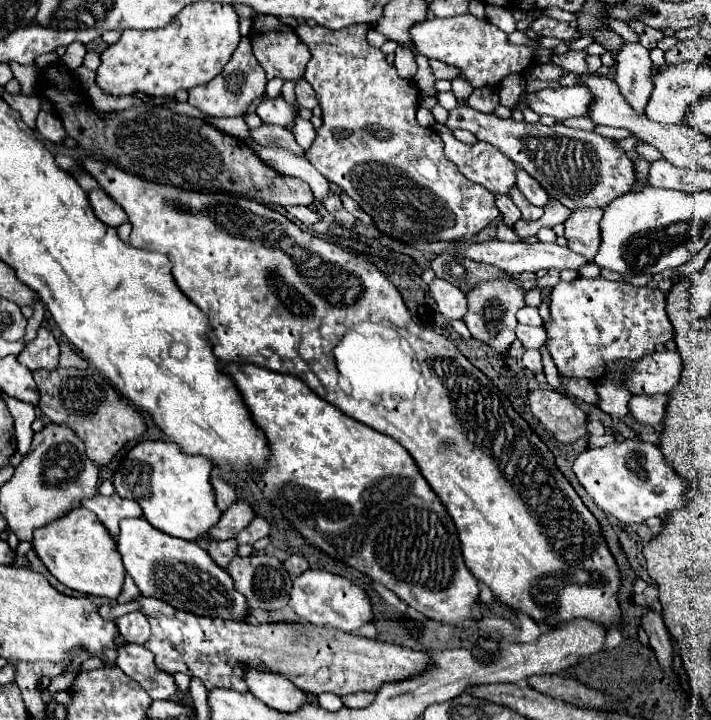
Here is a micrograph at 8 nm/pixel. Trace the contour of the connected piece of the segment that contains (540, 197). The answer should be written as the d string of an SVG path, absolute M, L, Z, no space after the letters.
M516 169L516 185L522 191L522 195L536 207L544 207L548 201L548 193L544 187L524 169Z

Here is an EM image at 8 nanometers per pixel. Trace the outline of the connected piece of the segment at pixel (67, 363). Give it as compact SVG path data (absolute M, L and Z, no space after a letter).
M68 343L60 345L60 367L76 367L76 369L86 369L88 361L78 355L76 349L72 349Z

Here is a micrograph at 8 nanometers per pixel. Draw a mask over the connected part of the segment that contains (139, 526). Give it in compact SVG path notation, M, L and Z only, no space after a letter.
M138 517L120 523L116 549L122 555L126 573L134 579L142 595L154 595L176 609L202 617L246 621L250 615L248 601L240 591L236 591L234 579L218 567L196 541L164 535L164 531L156 531L156 527L152 527L144 517Z

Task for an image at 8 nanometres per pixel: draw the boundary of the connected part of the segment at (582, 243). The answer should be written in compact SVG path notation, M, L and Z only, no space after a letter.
M578 207L564 221L568 247L584 255L590 263L600 247L600 219L604 209L600 207Z

